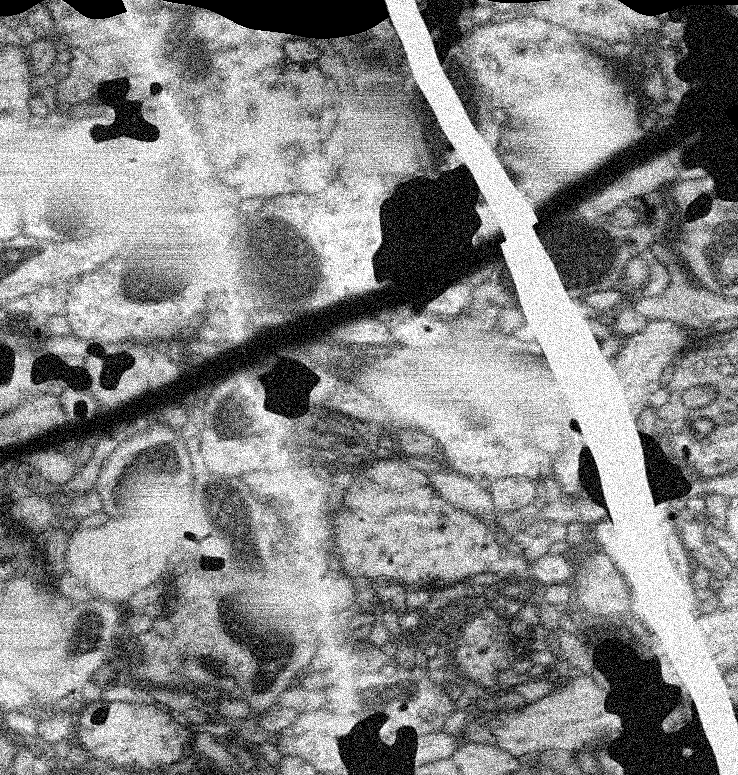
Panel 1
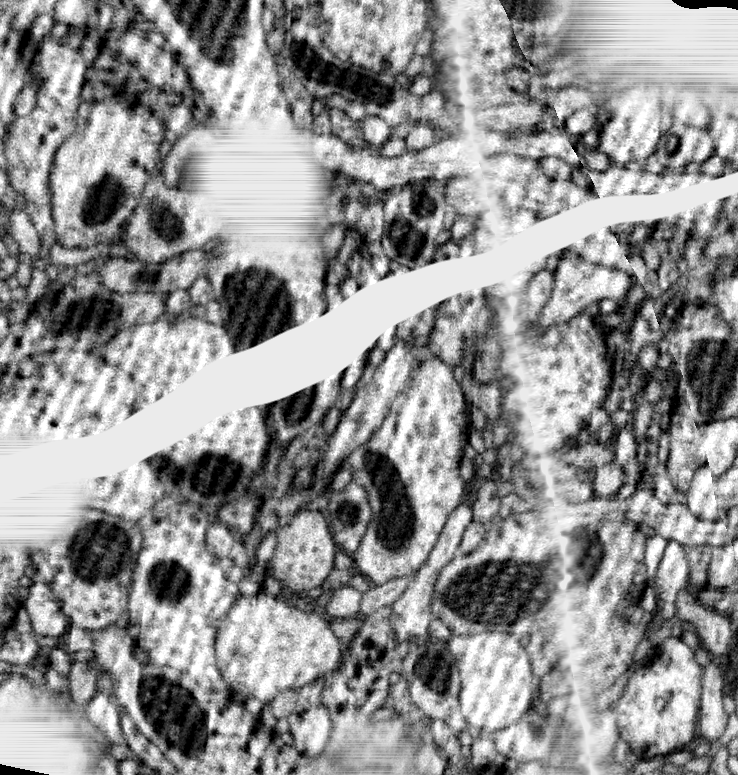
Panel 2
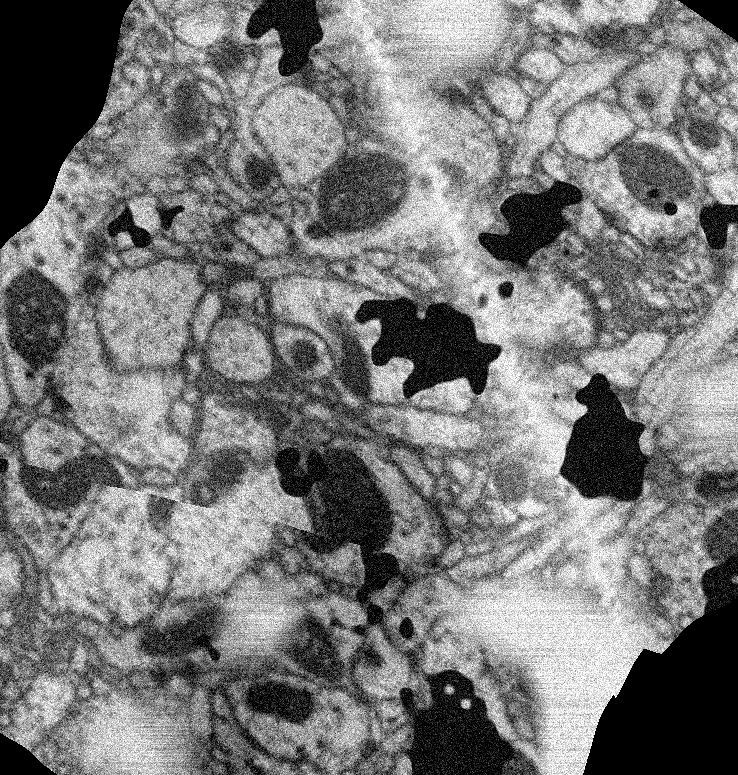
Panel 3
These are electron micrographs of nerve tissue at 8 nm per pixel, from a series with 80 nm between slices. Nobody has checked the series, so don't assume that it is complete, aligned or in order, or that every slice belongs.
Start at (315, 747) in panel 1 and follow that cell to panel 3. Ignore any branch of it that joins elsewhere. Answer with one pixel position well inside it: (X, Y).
(590, 130)

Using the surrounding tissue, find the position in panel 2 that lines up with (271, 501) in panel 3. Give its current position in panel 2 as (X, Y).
(226, 425)

